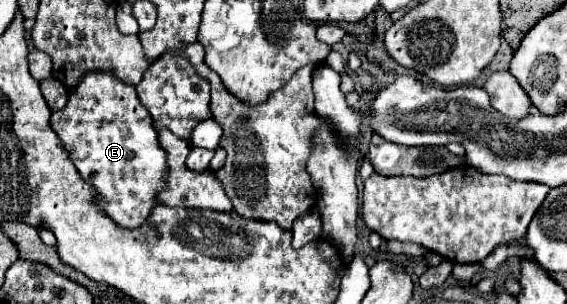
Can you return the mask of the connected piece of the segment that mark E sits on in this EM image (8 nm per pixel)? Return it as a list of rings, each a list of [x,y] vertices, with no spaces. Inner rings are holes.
[[[93,69],[89,73],[83,73],[79,83],[75,87],[67,87],[67,91],[67,105],[59,111],[53,111],[51,115],[53,131],[59,135],[63,147],[69,151],[73,165],[77,167],[83,181],[93,187],[93,201],[97,203],[97,207],[123,229],[141,227],[159,205],[157,197],[161,191],[167,189],[169,175],[167,153],[159,143],[153,117],[149,117],[149,111],[141,105],[135,85],[121,81],[113,71]]]

